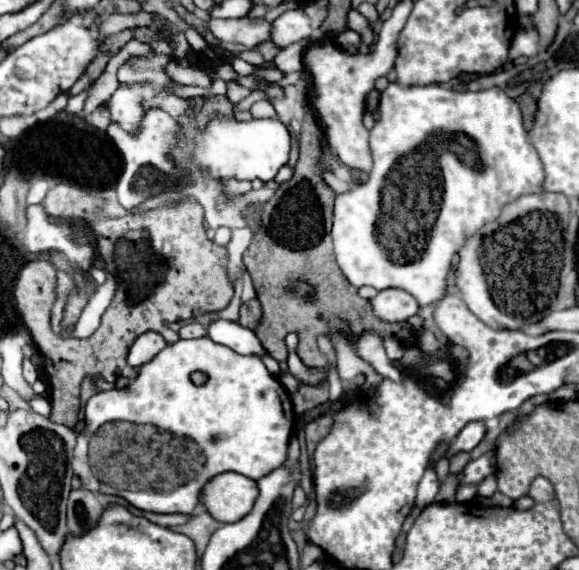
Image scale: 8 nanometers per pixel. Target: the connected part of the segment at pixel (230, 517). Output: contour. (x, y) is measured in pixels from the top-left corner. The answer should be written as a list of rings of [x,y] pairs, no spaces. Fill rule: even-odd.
[[[224,472],[202,486],[200,498],[214,520],[238,522],[248,510],[252,510],[256,494],[256,480],[236,472]]]

